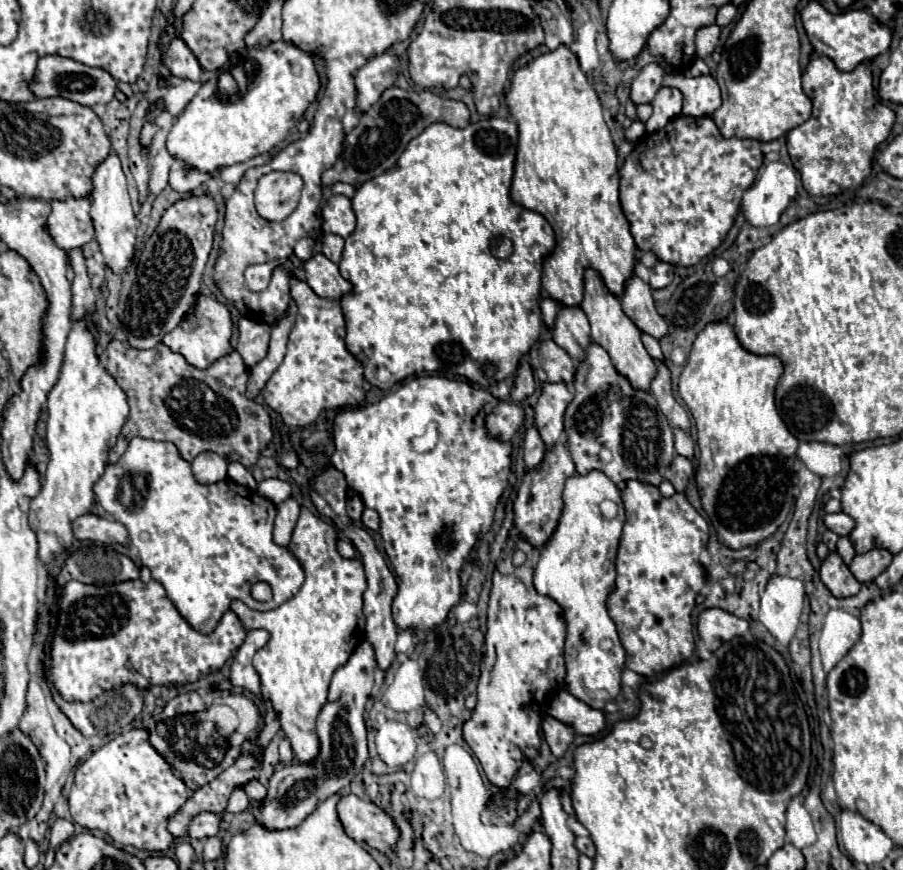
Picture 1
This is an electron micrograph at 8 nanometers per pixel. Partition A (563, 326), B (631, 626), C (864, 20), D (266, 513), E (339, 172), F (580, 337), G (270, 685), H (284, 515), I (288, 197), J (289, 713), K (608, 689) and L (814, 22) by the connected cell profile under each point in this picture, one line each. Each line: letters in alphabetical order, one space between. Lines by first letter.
A F
B
C L
D
E
G J
H
I
K

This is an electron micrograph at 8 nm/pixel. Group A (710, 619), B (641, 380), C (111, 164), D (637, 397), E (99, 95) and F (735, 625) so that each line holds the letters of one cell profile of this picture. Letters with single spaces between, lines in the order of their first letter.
A F
B
C
D
E

